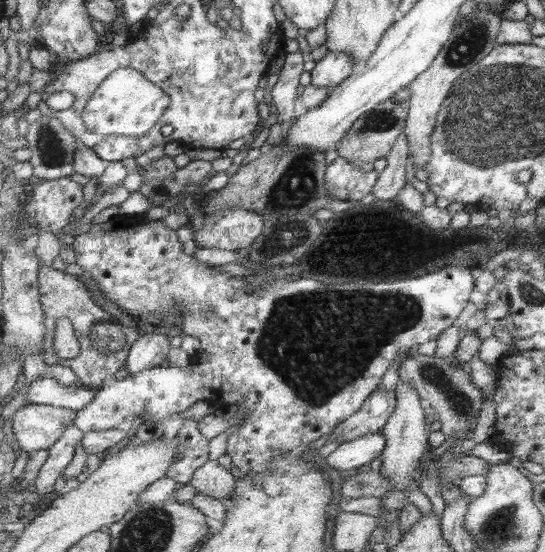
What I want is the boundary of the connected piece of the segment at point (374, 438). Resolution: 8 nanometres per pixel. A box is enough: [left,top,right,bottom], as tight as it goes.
[323,432,386,472]

